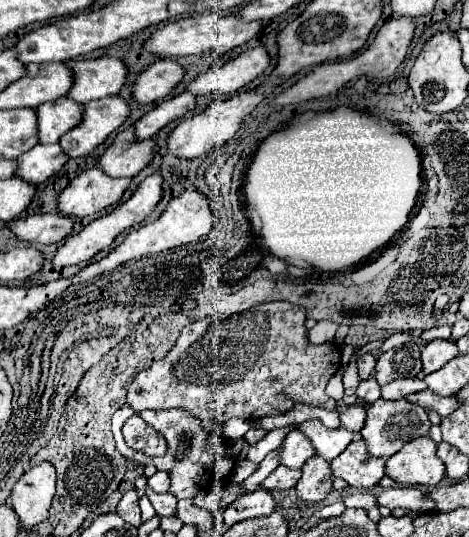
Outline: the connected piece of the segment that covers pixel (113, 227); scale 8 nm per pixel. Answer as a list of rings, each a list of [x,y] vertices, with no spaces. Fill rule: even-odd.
[[[153,174],[153,176],[145,178],[137,186],[137,190],[133,192],[133,196],[127,202],[123,202],[121,206],[117,206],[111,214],[97,218],[95,222],[91,222],[89,226],[85,226],[75,236],[69,236],[63,242],[63,246],[57,250],[57,254],[53,256],[53,264],[55,266],[75,266],[75,264],[81,264],[81,262],[89,262],[101,250],[109,248],[121,232],[125,232],[127,228],[133,228],[133,226],[141,224],[153,212],[153,208],[161,202],[161,198],[163,198],[163,178],[161,178],[161,174]]]

